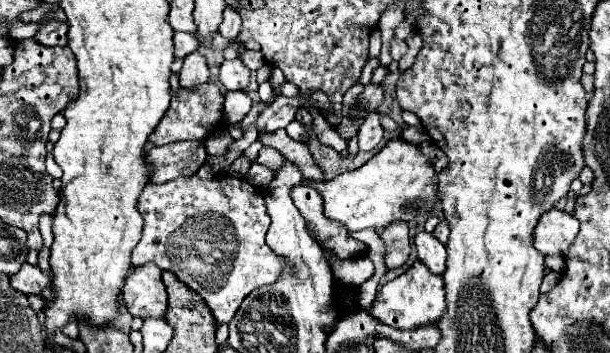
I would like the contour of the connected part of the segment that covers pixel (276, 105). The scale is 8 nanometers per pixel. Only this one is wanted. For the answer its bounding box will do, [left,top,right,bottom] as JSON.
[257,96,303,132]

